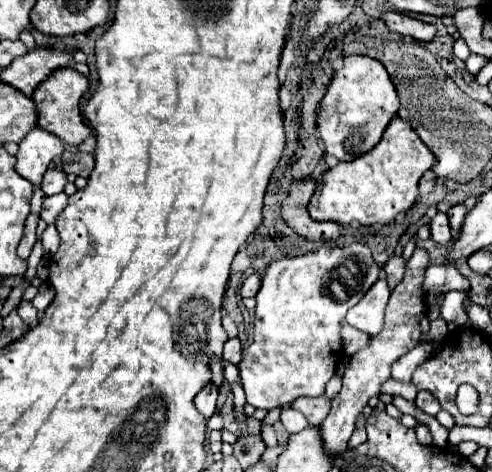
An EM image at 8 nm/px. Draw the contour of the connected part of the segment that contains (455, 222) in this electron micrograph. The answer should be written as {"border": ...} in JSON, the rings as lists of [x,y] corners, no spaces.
{"border":[[[454,205],[450,211],[448,211],[448,219],[450,219],[450,229],[452,229],[452,237],[456,239],[460,233],[460,227],[462,227],[462,221],[464,221],[464,215],[466,215],[466,207],[464,205]]]}

